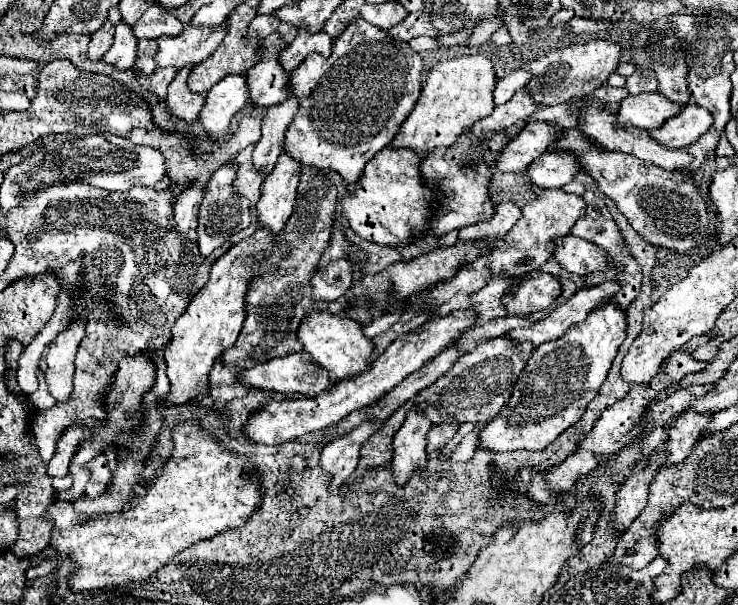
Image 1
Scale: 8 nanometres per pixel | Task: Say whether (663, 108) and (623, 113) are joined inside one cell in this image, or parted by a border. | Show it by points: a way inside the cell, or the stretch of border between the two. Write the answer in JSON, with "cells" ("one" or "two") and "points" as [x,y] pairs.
{"cells":"one","points":[[656,115]]}

